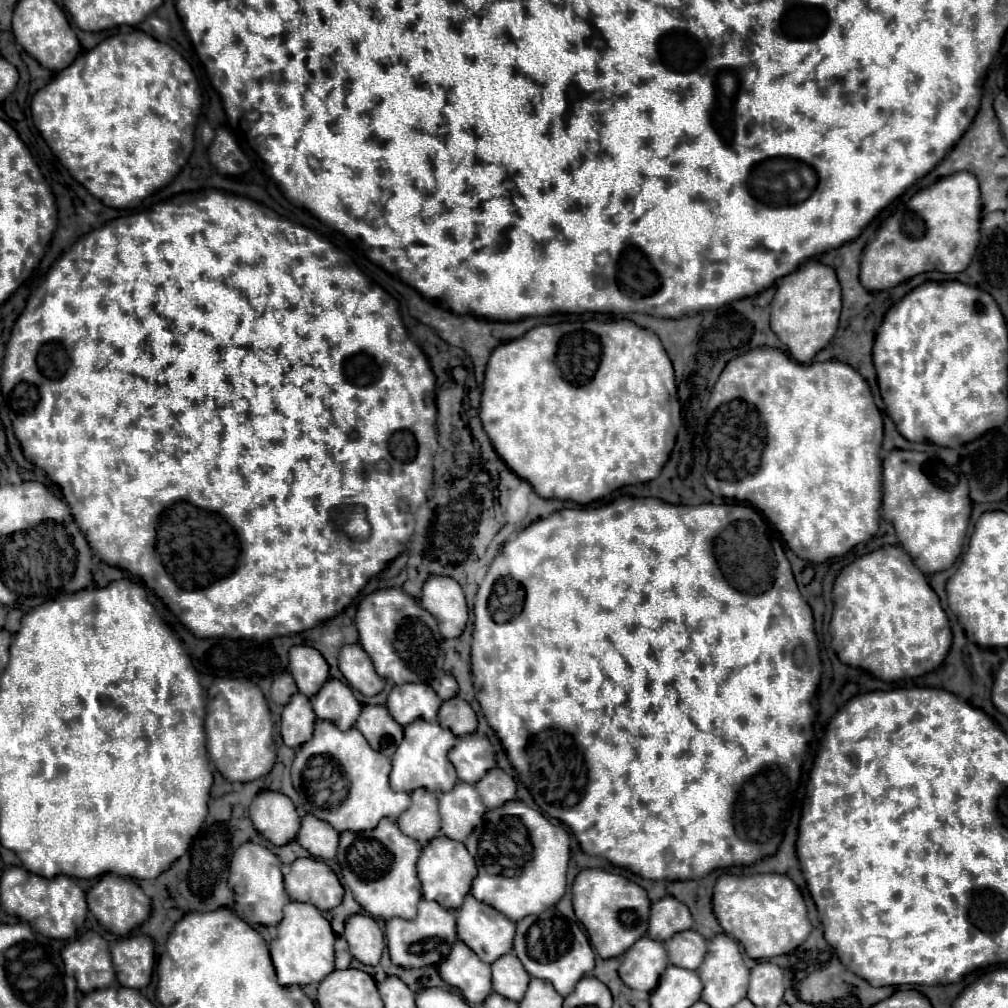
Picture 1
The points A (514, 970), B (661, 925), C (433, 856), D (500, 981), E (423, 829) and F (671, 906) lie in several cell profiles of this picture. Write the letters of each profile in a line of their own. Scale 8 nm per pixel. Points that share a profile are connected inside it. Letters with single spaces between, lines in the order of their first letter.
A D
B F
C
E

